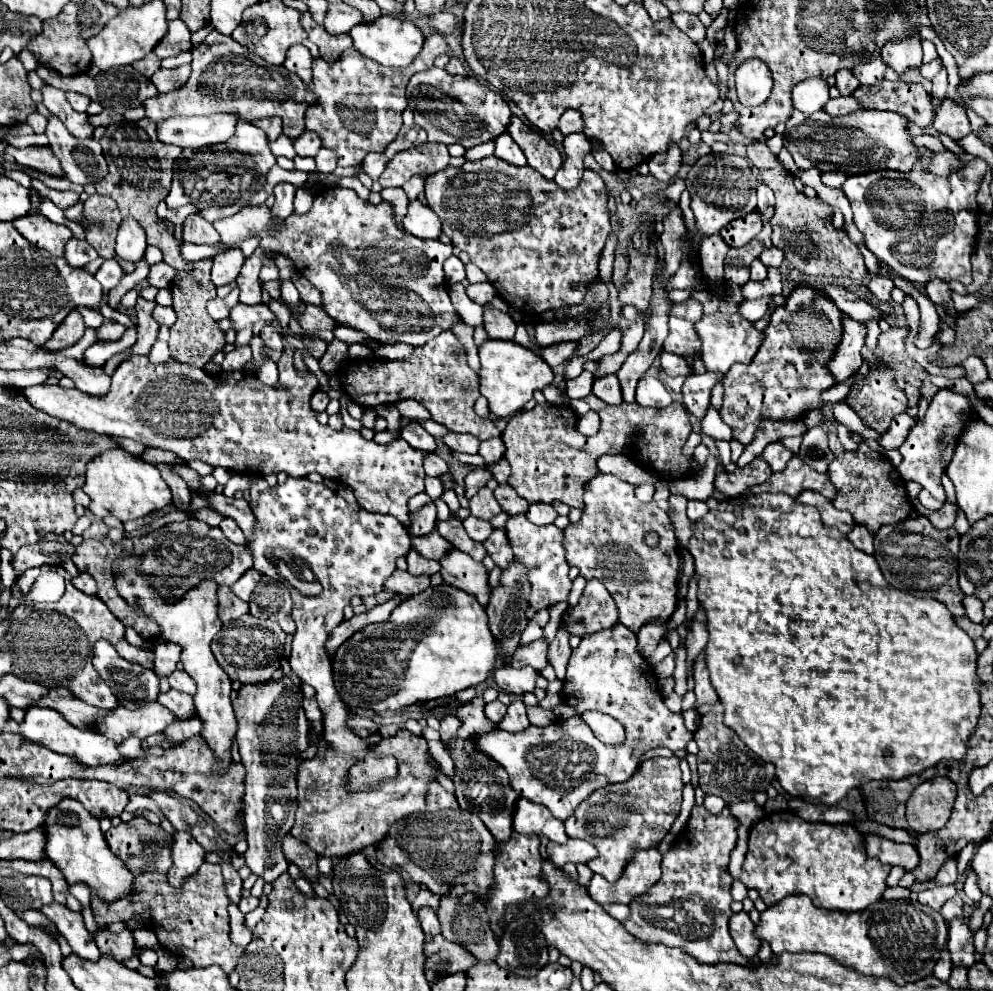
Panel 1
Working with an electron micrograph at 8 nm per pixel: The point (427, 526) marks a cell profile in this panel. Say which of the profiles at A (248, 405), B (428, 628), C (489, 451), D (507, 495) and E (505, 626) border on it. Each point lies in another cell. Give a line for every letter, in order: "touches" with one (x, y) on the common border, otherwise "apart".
A: touches (409, 520)
B: apart
C: apart
D: apart
E: apart

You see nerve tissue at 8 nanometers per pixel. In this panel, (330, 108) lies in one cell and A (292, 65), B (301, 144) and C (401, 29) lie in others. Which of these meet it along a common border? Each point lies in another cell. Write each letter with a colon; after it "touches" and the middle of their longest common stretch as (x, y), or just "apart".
A: touches (311, 72)
B: touches (317, 134)
C: touches (388, 66)

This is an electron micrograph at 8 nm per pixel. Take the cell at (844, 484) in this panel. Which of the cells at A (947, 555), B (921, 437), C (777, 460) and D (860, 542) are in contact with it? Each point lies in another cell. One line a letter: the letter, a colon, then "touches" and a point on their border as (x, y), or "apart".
A: touches (891, 524)
B: touches (899, 474)
C: apart
D: touches (866, 528)

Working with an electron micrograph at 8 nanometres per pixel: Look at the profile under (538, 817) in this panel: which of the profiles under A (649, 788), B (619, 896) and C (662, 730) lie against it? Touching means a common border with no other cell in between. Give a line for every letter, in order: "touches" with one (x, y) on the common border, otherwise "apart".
A: touches (565, 830)
B: apart
C: touches (542, 805)

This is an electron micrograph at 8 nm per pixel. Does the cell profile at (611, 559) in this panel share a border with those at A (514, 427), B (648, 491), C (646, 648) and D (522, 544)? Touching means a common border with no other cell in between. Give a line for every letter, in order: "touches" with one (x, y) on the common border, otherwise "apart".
A: touches (585, 486)
B: touches (639, 499)
C: touches (648, 622)
D: touches (564, 549)

